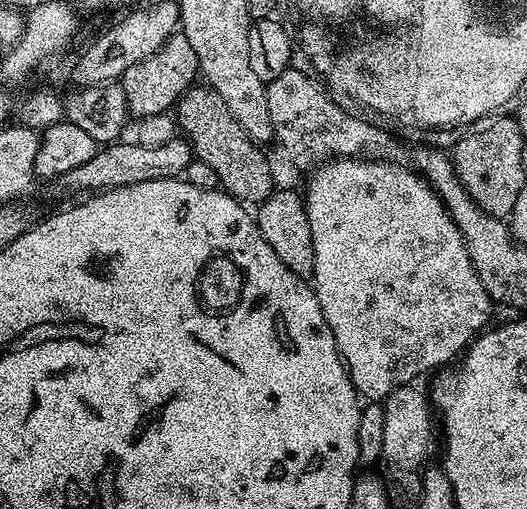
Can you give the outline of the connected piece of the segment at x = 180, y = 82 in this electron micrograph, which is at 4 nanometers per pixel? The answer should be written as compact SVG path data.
M177 32L166 40L166 44L162 44L162 48L158 48L158 52L126 68L124 75L118 79L118 85L124 89L129 115L139 120L146 116L171 111L200 77L198 56L194 56L194 48L190 45L190 40L186 40L182 32Z

